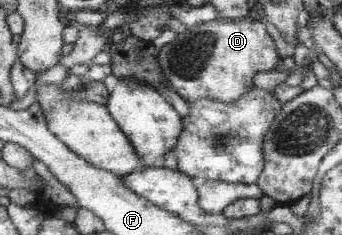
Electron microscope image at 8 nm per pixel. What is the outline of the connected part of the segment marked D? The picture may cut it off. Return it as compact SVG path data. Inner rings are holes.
M262 17L219 18L183 28L175 40L158 49L157 61L169 86L188 104L203 98L217 102L242 99L260 71L275 70L281 57Z

